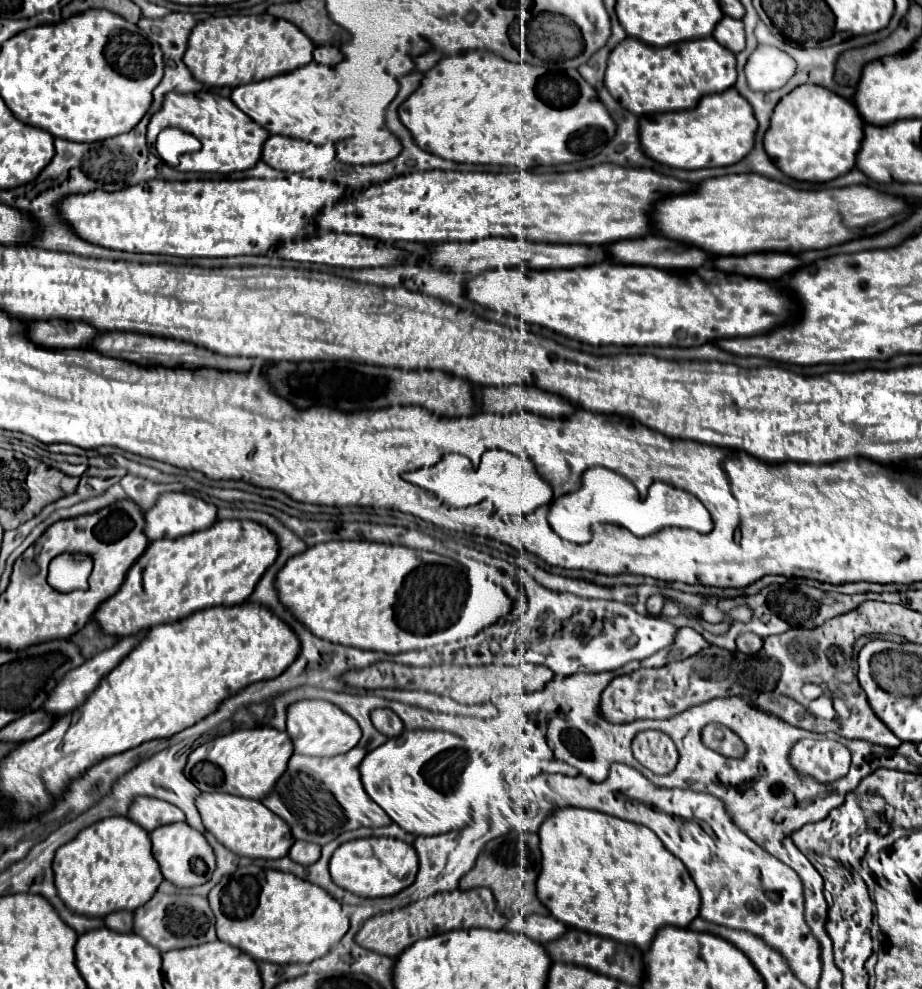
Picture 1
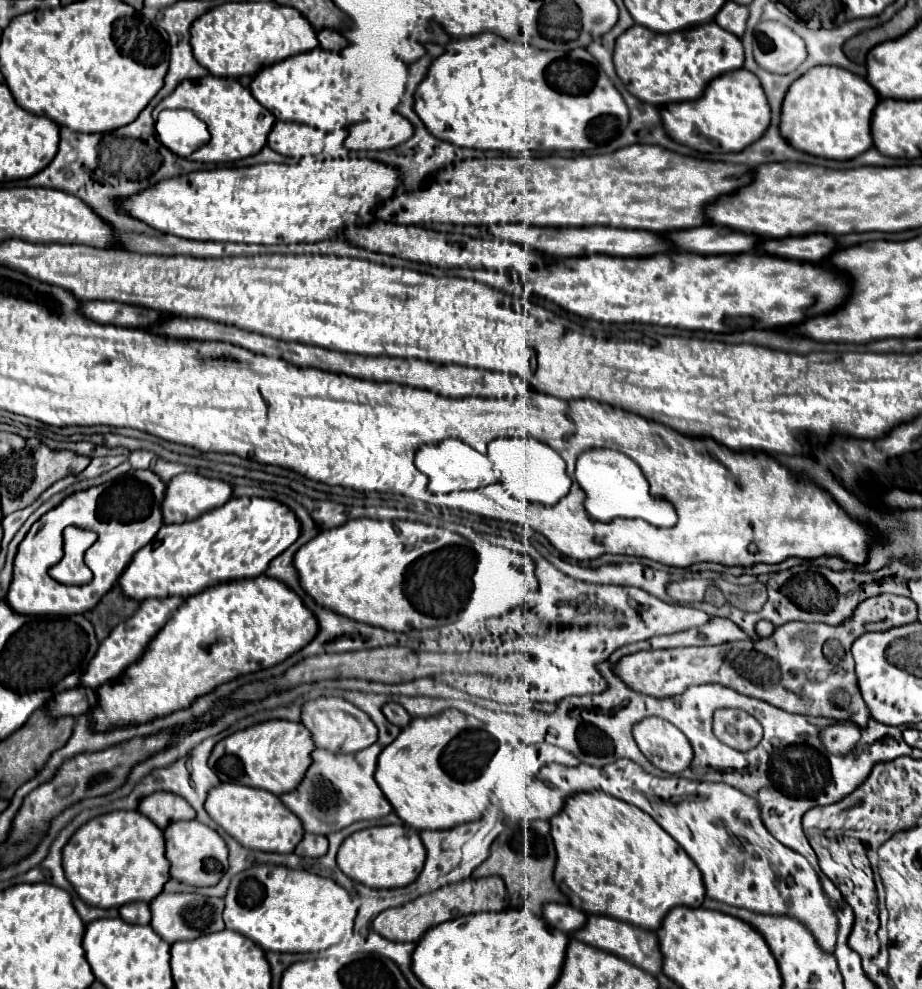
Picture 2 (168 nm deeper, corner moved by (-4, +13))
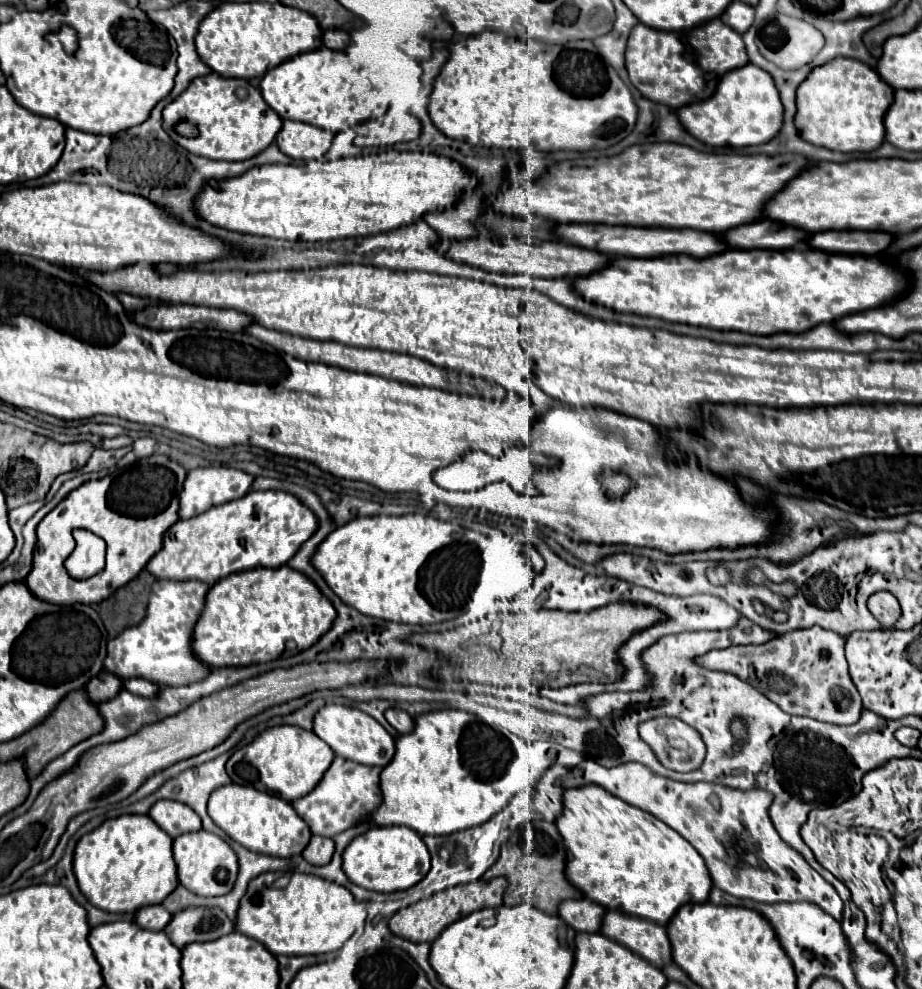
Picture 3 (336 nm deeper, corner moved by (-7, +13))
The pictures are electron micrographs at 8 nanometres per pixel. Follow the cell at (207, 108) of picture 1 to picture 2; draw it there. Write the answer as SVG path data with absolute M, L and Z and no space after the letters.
M206 75L196 81L182 81L172 95L154 107L152 115L158 117L158 113L164 109L190 109L208 125L210 141L190 155L192 161L202 163L232 163L258 153L266 145L268 133L276 121L274 115L254 99L248 87L240 85L236 79L214 75Z

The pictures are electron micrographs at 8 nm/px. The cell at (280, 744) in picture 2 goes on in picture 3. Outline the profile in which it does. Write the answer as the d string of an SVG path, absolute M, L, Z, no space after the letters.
M277 725L259 733L249 745L237 749L227 761L227 775L233 783L273 793L285 801L295 801L307 795L331 765L335 753L325 741L295 725Z

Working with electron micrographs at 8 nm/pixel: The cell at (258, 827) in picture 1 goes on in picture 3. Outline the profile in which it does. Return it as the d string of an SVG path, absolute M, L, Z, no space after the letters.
M225 785L211 793L209 797L209 817L217 827L221 827L233 841L241 843L249 851L257 851L273 857L293 857L299 855L309 839L311 831L307 823L295 813L291 803L277 795L269 795L243 785Z

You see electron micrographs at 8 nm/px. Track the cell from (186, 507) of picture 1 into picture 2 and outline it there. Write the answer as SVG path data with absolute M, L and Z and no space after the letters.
M180 473L166 489L164 523L184 523L224 505L232 497L232 485L200 473Z

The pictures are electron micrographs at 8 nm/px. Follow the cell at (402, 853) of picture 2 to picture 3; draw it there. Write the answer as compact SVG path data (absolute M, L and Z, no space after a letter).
M373 827L357 835L343 851L343 871L359 887L369 891L403 891L419 883L429 871L429 851L417 831L409 827Z

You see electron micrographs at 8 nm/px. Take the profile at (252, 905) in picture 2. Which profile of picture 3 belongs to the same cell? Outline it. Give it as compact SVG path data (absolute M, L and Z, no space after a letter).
M269 871L251 879L237 909L235 929L263 943L273 955L319 955L319 953L337 951L363 921L365 921L365 903L355 901L345 887L321 879L317 875Z

